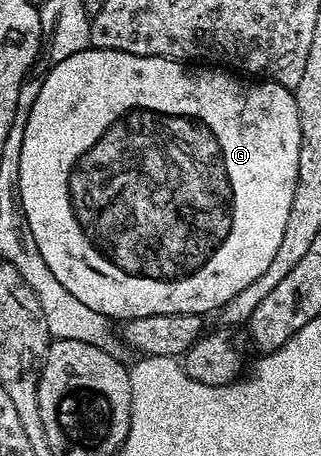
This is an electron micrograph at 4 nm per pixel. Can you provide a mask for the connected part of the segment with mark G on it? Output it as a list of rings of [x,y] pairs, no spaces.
[[[91,47],[81,53],[73,53],[73,57],[65,57],[65,61],[52,67],[42,76],[42,80],[41,93],[37,93],[37,101],[33,101],[33,109],[29,109],[29,121],[25,125],[25,141],[21,141],[19,200],[23,206],[27,228],[33,233],[33,241],[37,241],[37,249],[41,249],[41,257],[45,265],[49,265],[53,277],[57,277],[57,281],[61,281],[61,285],[65,285],[65,289],[73,293],[73,297],[77,297],[77,301],[89,305],[89,309],[97,309],[97,313],[107,316],[112,321],[153,317],[153,313],[193,313],[206,316],[207,311],[218,312],[226,303],[233,301],[233,297],[237,297],[241,289],[253,285],[253,281],[257,281],[257,277],[265,273],[265,269],[272,263],[281,245],[281,237],[285,234],[285,221],[289,221],[289,205],[293,205],[293,193],[297,185],[297,165],[301,153],[301,121],[292,88],[270,81],[252,81],[250,78],[240,77],[238,74],[228,73],[211,65],[188,65],[177,59],[161,57],[137,57],[133,53],[121,53],[100,47]]]

